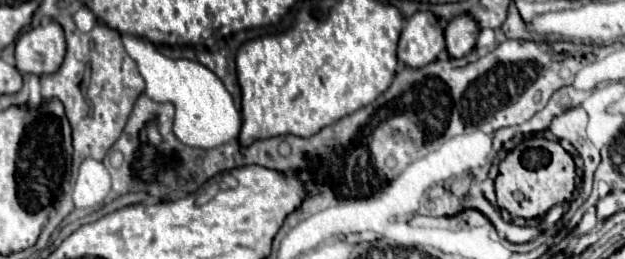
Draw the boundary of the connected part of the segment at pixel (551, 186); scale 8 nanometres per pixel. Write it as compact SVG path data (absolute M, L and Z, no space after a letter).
M541 138L541 146L537 154L539 154L537 164L529 166L523 164L521 148L513 148L499 164L499 174L495 178L497 204L501 210L507 210L511 216L521 216L525 220L543 218L549 208L569 200L575 190L575 162L559 142Z

